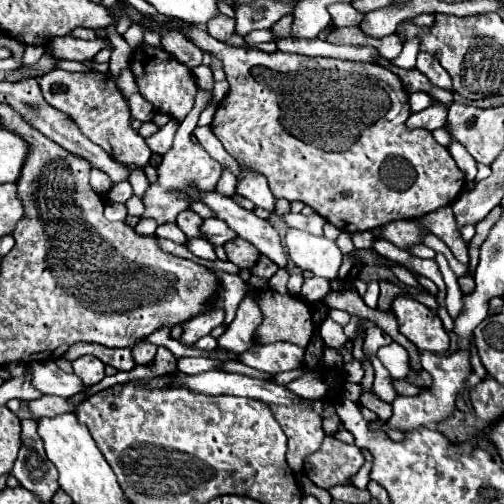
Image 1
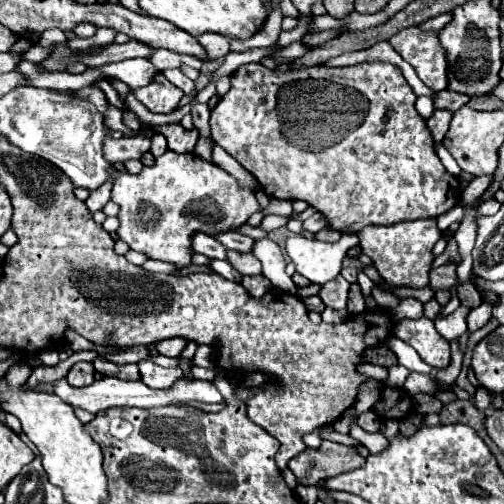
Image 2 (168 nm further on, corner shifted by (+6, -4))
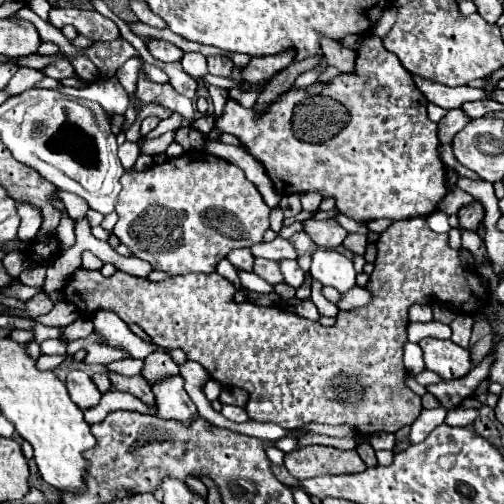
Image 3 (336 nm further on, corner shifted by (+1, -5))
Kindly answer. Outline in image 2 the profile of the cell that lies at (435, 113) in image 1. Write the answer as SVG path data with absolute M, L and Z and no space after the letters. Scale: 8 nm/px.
M435 111L425 123L427 123L427 129L431 131L431 135L433 135L433 139L435 141L443 141L443 137L445 137L445 133L447 133L447 129L449 129L449 117L451 117L451 113L449 111Z

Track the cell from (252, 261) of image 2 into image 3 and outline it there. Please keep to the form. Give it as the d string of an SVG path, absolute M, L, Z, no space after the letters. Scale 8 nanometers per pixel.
M256 258L256 262L254 262L254 274L258 274L260 278L264 278L272 286L284 282L284 276L280 272L280 264L278 262L270 262L266 258Z

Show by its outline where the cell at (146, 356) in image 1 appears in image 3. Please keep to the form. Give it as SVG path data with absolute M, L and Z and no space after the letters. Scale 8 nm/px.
M174 376L158 386L152 386L156 396L156 416L162 420L176 420L184 426L190 426L198 418L198 410L186 390L182 390L182 378Z

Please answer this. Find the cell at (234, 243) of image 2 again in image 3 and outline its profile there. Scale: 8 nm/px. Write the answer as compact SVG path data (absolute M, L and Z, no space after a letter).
M276 236L276 240L272 240L268 244L260 242L258 246L252 246L250 250L252 250L252 254L256 254L260 258L268 258L268 260L276 260L276 262L286 260L286 258L290 258L290 260L298 258L294 246L288 240L280 238L280 236Z

